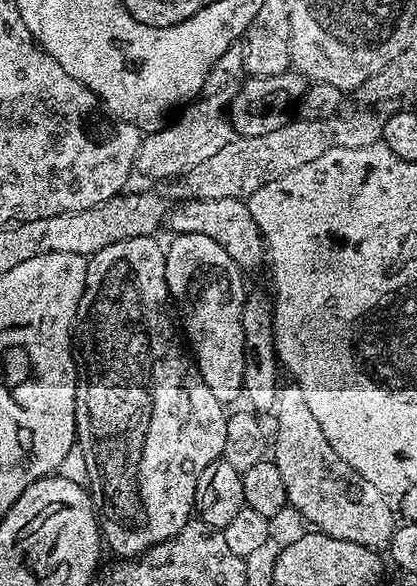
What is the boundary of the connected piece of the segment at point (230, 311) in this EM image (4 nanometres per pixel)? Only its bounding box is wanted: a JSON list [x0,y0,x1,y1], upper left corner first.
[165,235,249,405]

